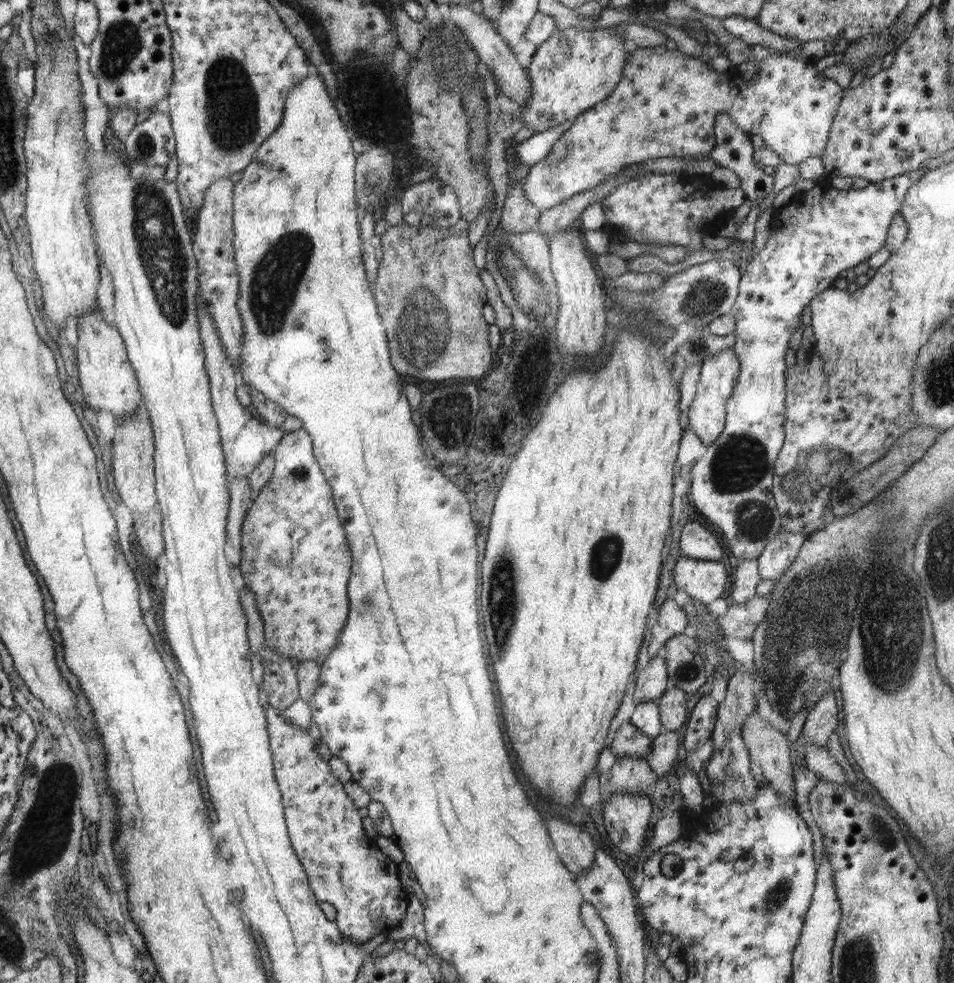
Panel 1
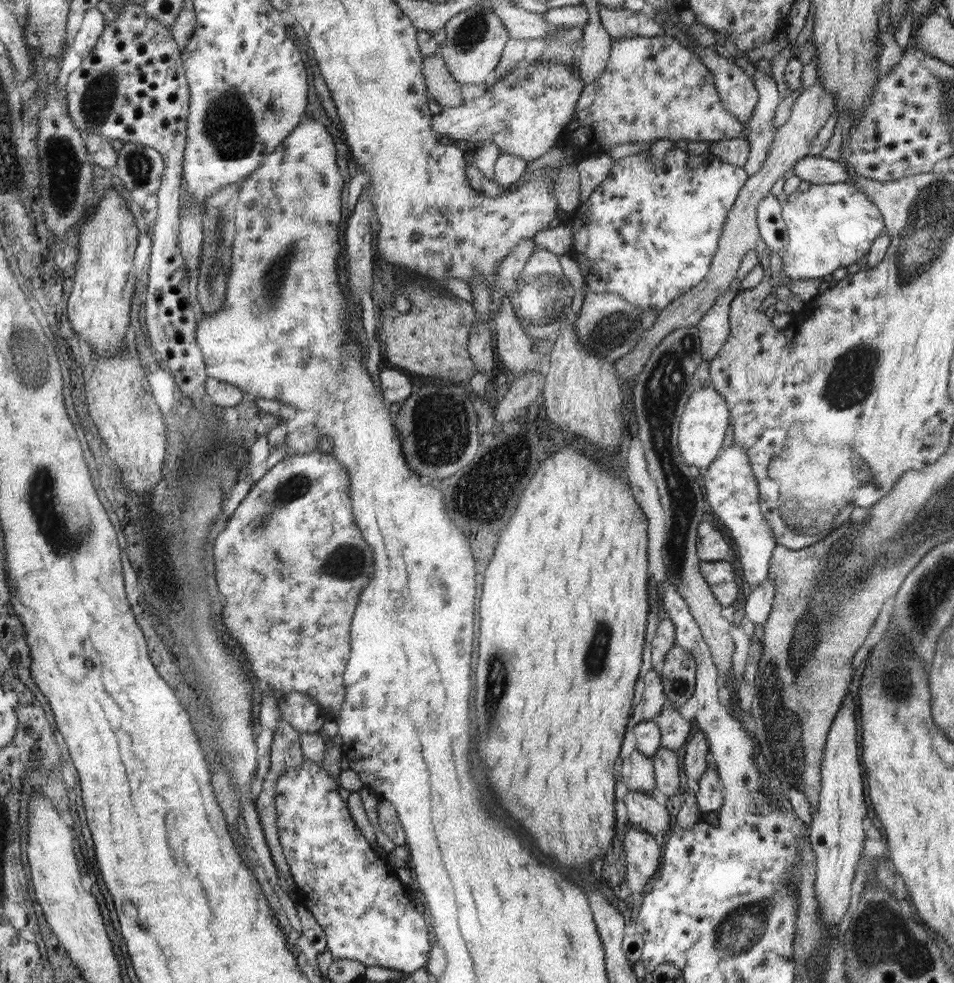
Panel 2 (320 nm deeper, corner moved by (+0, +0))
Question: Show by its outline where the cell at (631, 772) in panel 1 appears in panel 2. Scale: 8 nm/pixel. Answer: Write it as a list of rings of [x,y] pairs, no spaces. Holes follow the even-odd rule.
[[[629,790],[624,796],[624,804],[628,810],[628,824],[631,826],[649,832],[652,836],[664,834],[670,828],[668,810],[648,793]]]

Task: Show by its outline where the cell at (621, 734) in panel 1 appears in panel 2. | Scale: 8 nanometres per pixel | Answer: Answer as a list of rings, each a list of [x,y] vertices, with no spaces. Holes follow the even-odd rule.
[[[634,749],[630,756],[622,761],[620,779],[629,790],[650,794],[657,785],[657,782],[654,782],[652,763],[651,757],[644,756]]]

